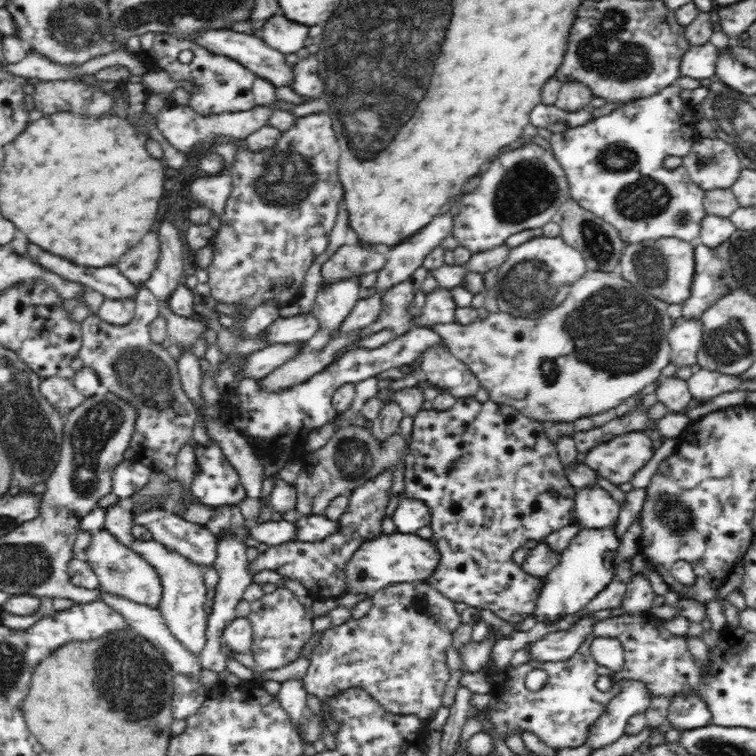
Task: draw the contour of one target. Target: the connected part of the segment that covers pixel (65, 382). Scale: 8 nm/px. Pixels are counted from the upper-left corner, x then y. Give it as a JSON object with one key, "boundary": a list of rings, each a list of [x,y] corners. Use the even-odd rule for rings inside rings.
{"boundary":[[[70,372],[42,379],[39,389],[44,398],[48,399],[56,410],[60,410],[61,416],[64,417],[86,399],[72,383]]]}

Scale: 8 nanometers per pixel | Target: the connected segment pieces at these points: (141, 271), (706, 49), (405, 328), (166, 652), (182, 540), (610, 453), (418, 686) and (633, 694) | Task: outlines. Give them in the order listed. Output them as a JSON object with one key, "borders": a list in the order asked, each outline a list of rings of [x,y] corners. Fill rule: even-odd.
{"borders":[[[[154,232],[146,234],[138,246],[120,256],[117,267],[131,283],[138,288],[150,278],[160,258],[160,241]]],[[[711,43],[691,46],[681,58],[679,66],[681,76],[690,76],[696,80],[711,78],[715,74],[716,58],[719,49]]],[[[420,266],[408,280],[385,290],[381,298],[383,305],[380,316],[370,326],[362,328],[356,339],[369,337],[383,329],[392,331],[395,337],[408,332],[412,328],[412,316],[408,312],[408,306],[410,306],[416,292],[421,290],[422,282],[426,276],[428,276],[428,271]]],[[[100,589],[100,593],[102,593],[102,601],[104,601],[104,604],[118,611],[118,613],[126,619],[126,623],[128,623],[129,628],[132,628],[132,630],[142,635],[145,639],[148,639],[152,645],[156,646],[156,649],[163,654],[163,658],[169,662],[169,665],[176,674],[195,676],[197,680],[200,680],[200,670],[202,670],[203,666],[199,657],[196,657],[194,653],[186,651],[181,643],[176,640],[176,637],[170,632],[170,629],[165,623],[165,620],[158,608],[144,606],[140,603],[136,604],[127,598],[122,598],[119,594],[111,594],[111,591]]],[[[162,509],[139,513],[132,520],[148,528],[154,541],[185,556],[200,565],[200,568],[213,566],[217,555],[217,539],[208,528]]],[[[644,432],[619,435],[612,441],[598,444],[587,453],[584,463],[597,472],[597,476],[620,486],[632,480],[654,455],[652,440]]],[[[425,581],[388,585],[373,593],[370,599],[371,606],[361,613],[361,618],[350,618],[340,626],[322,630],[322,640],[316,646],[310,658],[310,668],[302,678],[307,691],[320,699],[328,722],[327,728],[332,734],[339,727],[334,719],[334,710],[331,710],[331,702],[343,690],[364,689],[384,710],[391,711],[392,714],[416,714],[421,722],[429,722],[442,706],[444,688],[450,680],[446,650],[454,644],[452,634],[462,624],[460,613],[454,609],[455,602]]],[[[623,680],[618,682],[619,690],[616,696],[608,703],[602,716],[590,724],[590,734],[586,745],[601,749],[614,744],[626,728],[630,716],[645,712],[652,702],[650,691],[642,681]]]]}

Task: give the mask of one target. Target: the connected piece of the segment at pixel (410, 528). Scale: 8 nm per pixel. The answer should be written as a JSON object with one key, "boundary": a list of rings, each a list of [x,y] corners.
{"boundary":[[[403,499],[396,508],[392,519],[397,532],[402,534],[414,534],[422,526],[431,524],[429,507],[416,499]]]}

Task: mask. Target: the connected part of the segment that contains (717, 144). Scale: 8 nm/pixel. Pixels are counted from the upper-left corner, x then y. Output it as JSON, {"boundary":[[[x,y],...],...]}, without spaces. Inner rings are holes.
{"boundary":[[[701,136],[682,162],[692,182],[705,191],[731,188],[744,168],[730,144]]]}

